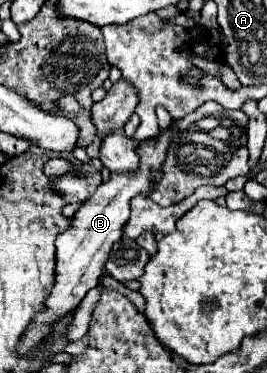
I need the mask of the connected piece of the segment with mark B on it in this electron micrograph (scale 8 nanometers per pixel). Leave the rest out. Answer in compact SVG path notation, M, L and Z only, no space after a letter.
M161 131L157 135L157 143L153 143L153 145L143 143L137 149L139 157L141 157L139 171L137 173L111 173L111 179L107 183L101 183L97 187L97 191L83 203L83 207L77 209L77 213L71 217L71 227L67 231L63 231L61 235L57 235L57 241L55 241L55 247L57 247L57 265L55 265L57 277L55 277L55 287L53 287L49 299L45 301L47 313L39 313L35 317L33 325L29 325L27 333L23 335L23 339L17 347L19 355L27 355L37 343L41 343L49 333L49 325L55 319L63 317L65 313L73 311L81 303L85 293L91 287L99 285L99 277L105 269L105 261L109 257L111 245L121 239L123 225L129 219L129 201L139 193L145 193L145 195L151 193L151 189L155 185L155 179L159 179L161 163L165 159L165 151L171 143L171 137L173 137L171 131Z

